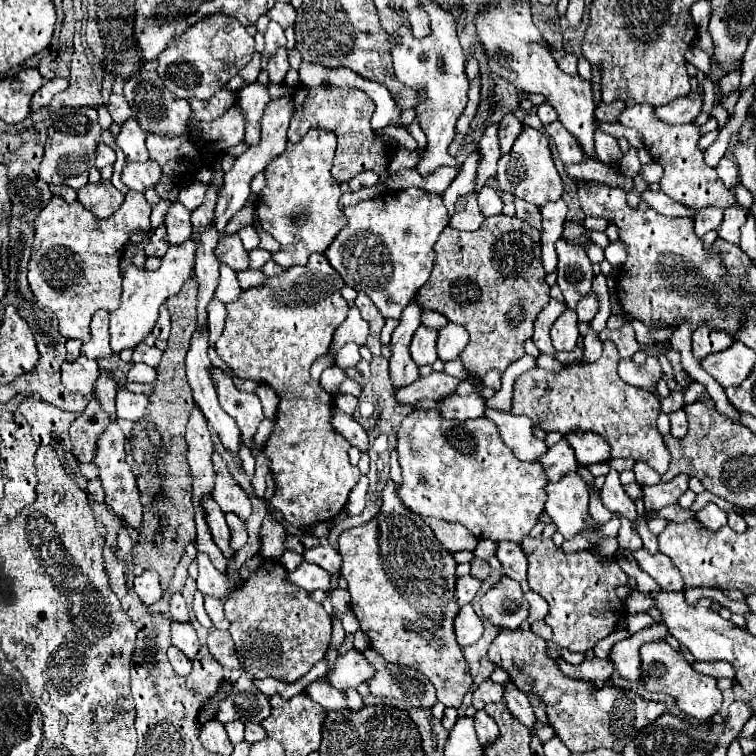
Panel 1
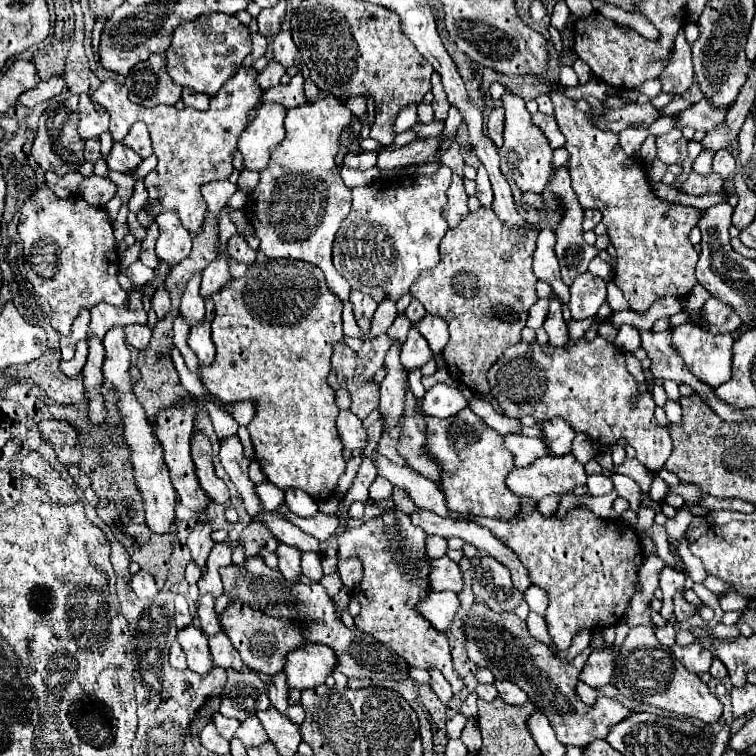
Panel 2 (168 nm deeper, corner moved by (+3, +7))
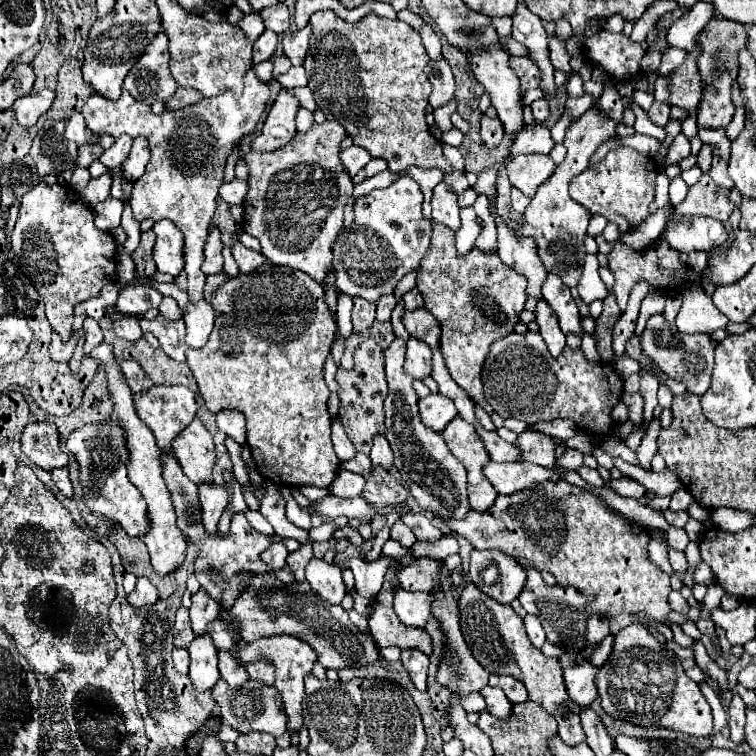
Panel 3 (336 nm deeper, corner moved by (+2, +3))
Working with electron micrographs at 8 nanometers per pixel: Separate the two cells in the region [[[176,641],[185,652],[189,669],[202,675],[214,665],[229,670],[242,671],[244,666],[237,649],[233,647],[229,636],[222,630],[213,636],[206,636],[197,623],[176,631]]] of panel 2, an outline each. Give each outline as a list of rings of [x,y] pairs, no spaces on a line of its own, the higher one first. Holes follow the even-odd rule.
[[[197,623],[176,631],[176,641],[185,652],[189,669],[202,675],[210,671],[214,664],[208,646],[208,636]]]
[[[222,630],[220,633],[208,636],[208,646],[214,665],[226,670],[232,668],[237,671],[242,671],[246,668],[241,656],[239,656],[239,652],[233,647],[229,636]]]

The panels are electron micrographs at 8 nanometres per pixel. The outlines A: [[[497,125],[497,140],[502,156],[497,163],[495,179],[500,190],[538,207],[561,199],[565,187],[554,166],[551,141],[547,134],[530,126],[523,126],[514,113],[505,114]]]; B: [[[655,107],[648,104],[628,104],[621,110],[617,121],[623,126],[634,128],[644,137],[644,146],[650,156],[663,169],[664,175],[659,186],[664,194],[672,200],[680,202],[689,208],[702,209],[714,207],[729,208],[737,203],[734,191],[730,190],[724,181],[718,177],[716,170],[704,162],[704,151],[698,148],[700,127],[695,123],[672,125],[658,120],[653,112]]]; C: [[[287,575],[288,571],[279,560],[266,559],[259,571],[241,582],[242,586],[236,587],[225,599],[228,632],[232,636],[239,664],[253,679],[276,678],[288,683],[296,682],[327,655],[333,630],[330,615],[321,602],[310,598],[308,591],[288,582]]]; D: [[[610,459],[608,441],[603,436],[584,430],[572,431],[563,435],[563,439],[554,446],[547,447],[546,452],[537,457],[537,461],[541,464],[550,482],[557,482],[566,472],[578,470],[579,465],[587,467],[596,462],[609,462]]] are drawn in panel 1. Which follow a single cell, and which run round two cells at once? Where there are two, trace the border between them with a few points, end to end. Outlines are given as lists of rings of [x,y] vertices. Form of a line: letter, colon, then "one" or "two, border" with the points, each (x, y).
A: two, border (523, 126), (509, 151), (502, 155)
B: one
C: one
D: two, border (563, 438), (572, 449), (578, 465)

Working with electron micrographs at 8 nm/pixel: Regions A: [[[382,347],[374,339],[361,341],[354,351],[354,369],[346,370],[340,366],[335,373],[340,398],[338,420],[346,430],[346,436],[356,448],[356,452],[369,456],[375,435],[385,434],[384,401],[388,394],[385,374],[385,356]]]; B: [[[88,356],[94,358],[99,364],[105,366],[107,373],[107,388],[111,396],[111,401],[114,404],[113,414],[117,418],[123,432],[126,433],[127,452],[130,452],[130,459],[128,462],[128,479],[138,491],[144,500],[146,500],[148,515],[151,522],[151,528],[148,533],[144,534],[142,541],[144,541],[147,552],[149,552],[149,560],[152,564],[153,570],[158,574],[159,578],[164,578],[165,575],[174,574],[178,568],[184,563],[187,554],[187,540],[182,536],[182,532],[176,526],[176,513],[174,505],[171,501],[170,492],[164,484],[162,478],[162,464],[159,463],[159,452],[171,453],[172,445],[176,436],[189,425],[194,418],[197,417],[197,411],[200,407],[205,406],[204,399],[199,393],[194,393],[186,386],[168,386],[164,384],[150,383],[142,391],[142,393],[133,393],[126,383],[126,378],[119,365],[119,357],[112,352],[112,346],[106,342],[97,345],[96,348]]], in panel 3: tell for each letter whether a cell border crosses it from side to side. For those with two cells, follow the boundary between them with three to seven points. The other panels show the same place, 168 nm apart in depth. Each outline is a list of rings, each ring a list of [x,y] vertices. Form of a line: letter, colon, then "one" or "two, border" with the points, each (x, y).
A: one
B: two, border (133, 393), (131, 396), (135, 412), (149, 428), (160, 450)

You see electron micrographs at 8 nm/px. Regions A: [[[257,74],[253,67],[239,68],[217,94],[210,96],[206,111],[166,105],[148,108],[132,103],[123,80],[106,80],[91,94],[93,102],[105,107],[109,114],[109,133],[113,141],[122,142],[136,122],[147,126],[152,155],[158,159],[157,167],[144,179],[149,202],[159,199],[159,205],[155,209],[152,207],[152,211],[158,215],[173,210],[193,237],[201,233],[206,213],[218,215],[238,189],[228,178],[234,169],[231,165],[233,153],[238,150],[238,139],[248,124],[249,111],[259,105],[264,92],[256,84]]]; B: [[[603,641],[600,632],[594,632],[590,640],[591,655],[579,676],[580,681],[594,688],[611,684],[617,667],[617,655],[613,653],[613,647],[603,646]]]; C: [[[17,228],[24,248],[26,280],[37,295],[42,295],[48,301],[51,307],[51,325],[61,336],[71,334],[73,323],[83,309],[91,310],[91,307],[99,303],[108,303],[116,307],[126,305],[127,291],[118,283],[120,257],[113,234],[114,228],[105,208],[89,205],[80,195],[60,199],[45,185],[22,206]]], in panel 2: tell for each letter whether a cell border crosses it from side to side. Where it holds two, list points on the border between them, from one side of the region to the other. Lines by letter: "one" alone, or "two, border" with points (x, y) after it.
A: two, border (227, 179), (222, 178), (206, 182), (199, 189), (208, 211)
B: one
C: one

